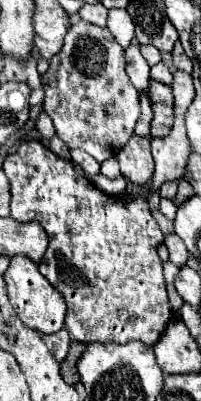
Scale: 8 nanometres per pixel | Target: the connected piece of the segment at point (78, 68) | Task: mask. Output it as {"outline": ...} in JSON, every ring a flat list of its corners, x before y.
{"outline":[[84,20,72,22,60,54,50,60,48,72,42,76,42,88,46,92,44,112,52,118,56,134,68,144,68,148,82,148,98,162,104,162,110,156,116,156,116,150,120,150,120,146,124,146,134,134,134,126,140,118,140,94,132,86,124,68,124,48,114,40,108,28,98,28]]}

